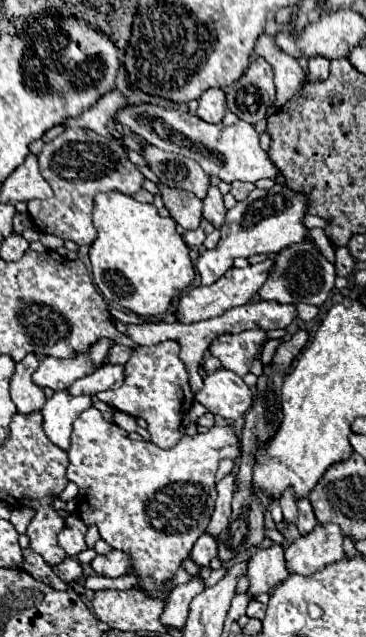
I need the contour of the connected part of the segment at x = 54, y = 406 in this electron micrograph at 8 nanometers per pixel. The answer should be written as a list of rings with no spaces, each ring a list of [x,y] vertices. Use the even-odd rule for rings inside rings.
[[[66,390],[54,392],[52,398],[46,400],[42,408],[44,418],[44,432],[46,436],[62,450],[70,448],[70,434],[72,434],[72,422],[92,406],[90,396],[72,396]]]

